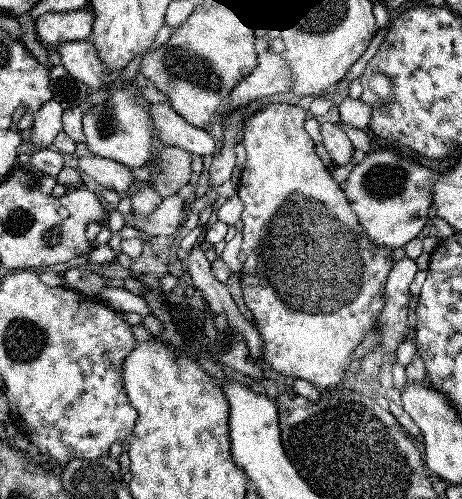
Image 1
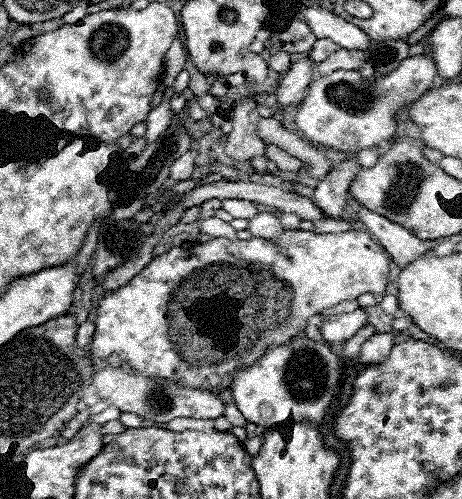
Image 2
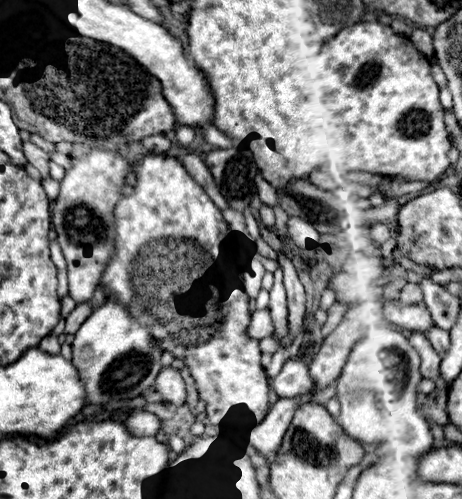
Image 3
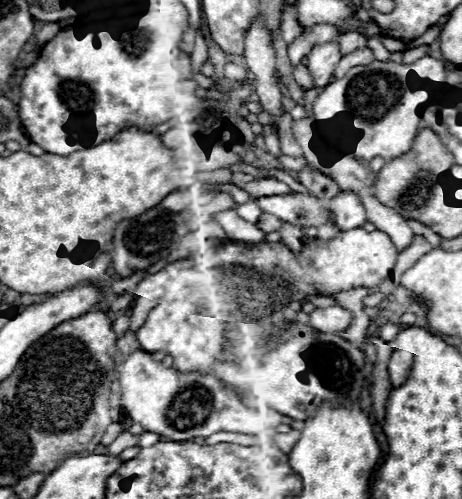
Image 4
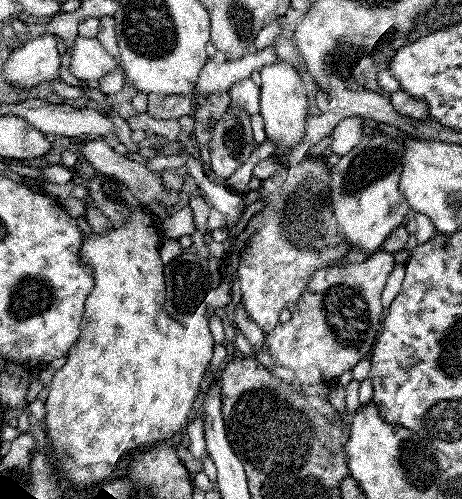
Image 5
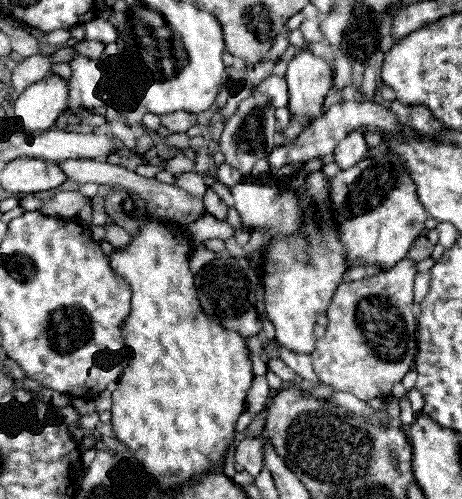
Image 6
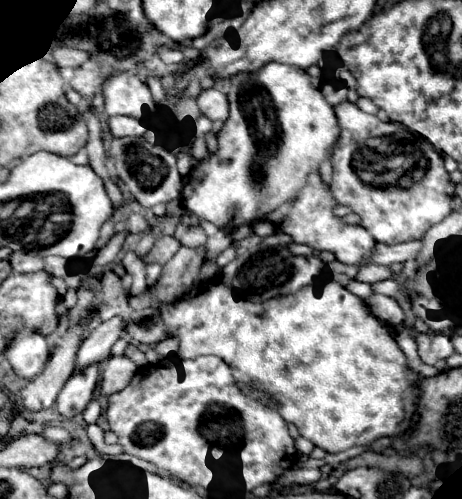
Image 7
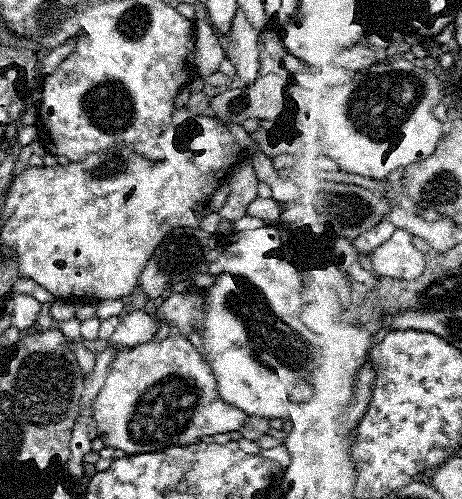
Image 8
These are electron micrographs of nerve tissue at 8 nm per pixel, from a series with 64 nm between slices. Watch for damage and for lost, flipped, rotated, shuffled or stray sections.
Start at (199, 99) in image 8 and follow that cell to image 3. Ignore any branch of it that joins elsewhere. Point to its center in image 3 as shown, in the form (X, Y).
(323, 180)

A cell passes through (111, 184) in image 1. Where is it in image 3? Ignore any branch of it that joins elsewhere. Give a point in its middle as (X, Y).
(417, 318)

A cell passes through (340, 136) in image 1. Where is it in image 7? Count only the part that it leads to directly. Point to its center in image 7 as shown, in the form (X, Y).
(214, 103)

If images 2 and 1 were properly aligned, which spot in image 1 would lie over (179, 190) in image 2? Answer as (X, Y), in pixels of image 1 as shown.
(193, 280)

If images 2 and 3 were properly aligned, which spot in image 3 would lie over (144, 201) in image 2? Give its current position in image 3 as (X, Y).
(268, 194)

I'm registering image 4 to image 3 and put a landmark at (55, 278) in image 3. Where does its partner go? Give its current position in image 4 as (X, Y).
(234, 444)

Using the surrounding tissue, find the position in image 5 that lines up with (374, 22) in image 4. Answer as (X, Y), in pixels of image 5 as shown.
(77, 2)

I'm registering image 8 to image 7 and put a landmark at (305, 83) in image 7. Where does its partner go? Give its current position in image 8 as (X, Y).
(285, 419)

